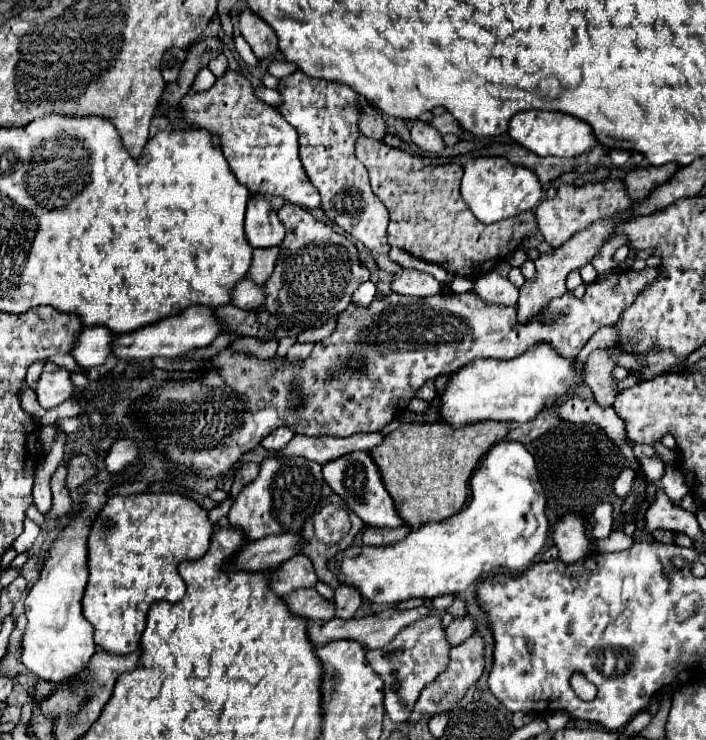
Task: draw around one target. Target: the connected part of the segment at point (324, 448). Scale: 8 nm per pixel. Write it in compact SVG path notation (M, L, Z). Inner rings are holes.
M374 431L368 435L350 435L350 437L304 437L304 435L294 435L294 439L282 449L278 451L278 455L300 455L306 459L312 459L320 465L338 459L350 451L370 451L372 447L380 445L380 441L384 441L384 433Z

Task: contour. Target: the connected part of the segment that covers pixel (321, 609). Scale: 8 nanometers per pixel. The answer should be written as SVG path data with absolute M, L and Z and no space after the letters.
M298 589L288 595L284 595L288 607L292 613L308 617L308 619L334 619L336 617L336 605L322 595L318 595L316 589Z

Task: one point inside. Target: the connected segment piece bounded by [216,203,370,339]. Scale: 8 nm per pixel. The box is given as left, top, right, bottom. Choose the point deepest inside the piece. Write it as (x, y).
(318, 270)

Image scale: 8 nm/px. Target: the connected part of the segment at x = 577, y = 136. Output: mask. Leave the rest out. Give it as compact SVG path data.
M520 111L510 119L508 133L516 143L526 147L528 151L534 151L540 157L554 155L572 159L584 155L586 151L598 145L596 137L592 135L592 127L588 127L588 123L560 111Z

